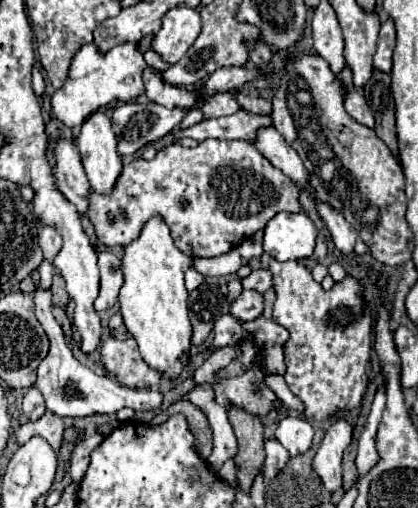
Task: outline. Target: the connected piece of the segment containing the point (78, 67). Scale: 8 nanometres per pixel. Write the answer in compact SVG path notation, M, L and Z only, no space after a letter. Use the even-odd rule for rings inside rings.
M95 43L83 45L75 59L71 61L67 79L63 87L59 87L51 97L51 107L55 117L71 127L77 129L83 125L83 121L95 113L99 107L109 105L113 99L119 103L135 101L139 95L143 95L143 71L149 67L145 63L145 57L139 49L139 43L121 43L119 47L113 47L107 53L101 53Z

